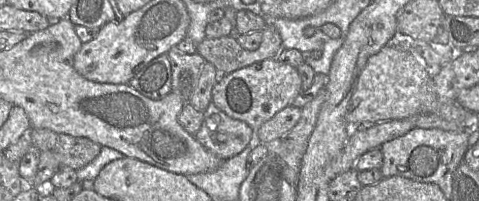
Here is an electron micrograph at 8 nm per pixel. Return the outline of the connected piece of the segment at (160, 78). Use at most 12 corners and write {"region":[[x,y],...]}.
{"region":[[161,54],[128,82],[152,100],[171,92],[171,66]]}

